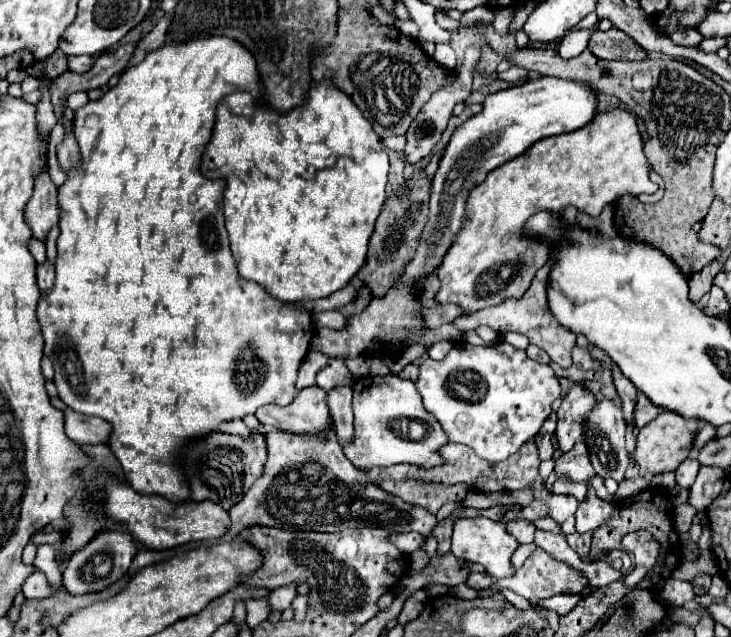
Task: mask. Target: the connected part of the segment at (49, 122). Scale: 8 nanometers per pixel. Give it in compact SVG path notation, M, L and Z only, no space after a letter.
M43 88L43 98L37 104L37 110L39 110L39 128L43 130L43 134L51 134L53 126L57 124L57 120L55 120L55 114L53 114L53 106L49 102L47 88Z

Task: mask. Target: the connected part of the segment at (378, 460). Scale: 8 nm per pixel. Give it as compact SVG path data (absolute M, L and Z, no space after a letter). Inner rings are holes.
M395 374L373 376L371 380L359 380L353 386L353 412L355 412L355 442L345 448L345 456L359 468L371 470L393 464L415 464L419 468L433 468L443 464L439 450L449 444L445 430L439 420L429 414L421 402L421 396L415 388L415 382L401 380ZM411 420L417 420L427 426L427 436L419 442L413 442L403 434L401 426L407 426Z

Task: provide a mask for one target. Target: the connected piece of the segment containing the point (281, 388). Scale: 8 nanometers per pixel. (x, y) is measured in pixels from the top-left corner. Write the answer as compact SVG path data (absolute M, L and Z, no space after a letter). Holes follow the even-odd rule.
M211 36L211 38L201 38L201 40L191 40L191 42L187 42L187 44L165 44L165 46L163 46L163 48L159 48L159 50L155 50L155 52L149 52L149 54L147 54L147 56L145 56L145 60L143 60L143 62L139 62L139 64L137 64L137 66L131 66L131 68L127 68L127 72L123 72L123 74L121 74L121 76L119 76L119 82L117 82L117 84L115 84L115 86L113 86L113 88L109 88L109 90L107 90L107 92L105 92L105 94L103 94L103 96L101 96L101 98L99 98L99 100L95 100L95 102L87 102L87 104L85 104L85 105L84 105L84 106L83 106L83 107L81 107L81 108L79 108L79 109L77 109L77 118L75 118L75 115L74 115L74 118L73 118L73 123L74 123L74 133L75 133L75 138L76 138L76 140L77 140L77 142L79 142L79 150L81 150L81 168L79 168L79 170L71 170L71 172L69 172L69 178L67 178L67 182L65 182L65 184L63 184L63 186L61 186L61 190L59 190L59 204L61 204L61 224L59 224L59 228L61 228L61 234L59 234L59 238L57 238L57 260L55 260L55 272L57 272L57 280L55 280L55 286L53 286L53 290L51 290L51 292L49 292L49 294L47 294L47 296L43 296L43 298L41 298L41 300L39 300L39 306L37 306L37 322L39 322L39 326L41 326L41 334L43 334L43 338L45 338L45 350L43 350L43 354L45 354L45 356L47 356L47 358L49 358L49 360L51 360L51 362L53 362L53 368L55 368L55 380L53 380L53 382L55 382L55 386L57 386L57 390L59 390L59 398L61 398L61 400L63 400L63 402L65 402L65 404L67 404L67 406L69 406L69 408L73 408L73 410L75 410L75 412L81 412L81 414L85 414L85 416L101 416L101 418L103 418L103 420L107 420L107 422L109 422L109 424L111 424L111 426L113 426L113 434L111 434L111 440L109 440L109 446L111 446L111 450L113 450L113 452L115 452L115 456L117 456L117 458L119 458L119 462L121 462L121 466L123 466L123 470L125 470L125 476L127 476L127 480L129 480L129 484L131 484L131 486L133 486L133 488L135 488L135 490L137 490L137 492L139 492L139 494L159 494L159 496L165 496L165 498L167 498L167 500L173 500L173 502L181 502L181 500L187 500L187 498L189 498L189 488L187 488L187 484L185 484L185 478L183 478L183 476L181 476L181 474L179 474L179 472L177 472L177 468L175 468L175 466L173 466L173 460L175 460L175 454L177 454L177 448L181 448L181 444L185 444L185 440L189 440L189 438L197 438L197 436L205 436L205 434L209 434L209 432L215 432L215 430L219 430L219 424L221 424L221 422L225 422L225 420L231 420L231 418L235 418L235 416L239 416L239 418L241 418L241 416L245 416L245 414L255 414L255 410L257 410L257 408L259 408L259 406L263 406L263 404L271 404L271 402L273 402L273 404L279 404L279 406L287 406L287 404L289 404L289 402L291 402L291 400L293 400L293 398L295 398L295 396L297 396L297 390L295 390L295 378L297 378L297 370L299 370L299 364L301 364L301 360L303 360L303 358L305 358L305 354L307 354L307 352L309 352L309 340L311 340L311 338L313 338L313 332L315 332L315 326L313 326L313 320L311 320L311 314L307 314L307 312L305 312L305 310L303 310L303 308L299 308L299 304L295 304L295 306L293 306L293 304L281 304L281 302L277 302L277 300L273 300L273 298L269 298L269 296L265 296L265 292L261 292L261 288L257 288L257 284L253 284L253 282L247 282L247 280L241 280L241 278L239 278L239 276L237 276L237 270L235 270L235 264L233 264L233 256L231 256L231 250L229 250L229 240L227 240L227 230L225 230L225 224L223 224L223 192L225 192L225 180L223 180L223 178L219 178L219 180L209 180L209 178L207 178L207 176L203 176L203 174L201 174L201 170L199 170L199 168L201 168L201 158L203 158L203 152L205 152L205 148L207 148L207 144L209 144L209 140L211 140L211 132L213 132L213 126L215 126L215 112L217 112L217 104L219 104L219 100L223 100L223 98L225 98L225 96L229 96L229 94L233 94L233 92L249 92L249 94L251 94L251 96L253 96L253 98L255 98L255 100L261 100L261 98L263 98L263 92L261 92L261 76L259 76L259 74L257 74L257 72L259 72L259 70L257 70L257 62L255 62L255 56L253 56L253 54L251 54L251 52L249 52L249 50L247 50L247 48L245 48L245 46L241 46L241 42L237 42L237 40L233 40L233 38L225 38L225 36ZM243 352L251 352L251 354L253 354L253 356L255 356L255 358L257 358L257 360L261 360L261 362L263 362L263 364L265 364L265 366L267 366L267 368L269 368L269 378L263 378L263 380L261 380L261 364L257 364L257 360L255 360L255 358L253 358L253 360L247 360L247 364L245 364L245 362L243 362L243 364L241 364L241 366L239 366L239 368L237 368L237 364L239 364L239 362L241 362L241 356L243 356Z

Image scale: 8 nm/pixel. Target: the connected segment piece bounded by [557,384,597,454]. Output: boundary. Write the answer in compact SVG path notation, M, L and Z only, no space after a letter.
M575 384L575 388L563 398L561 408L557 410L557 438L561 446L561 454L567 454L577 440L581 440L587 414L597 406L597 400L591 392L583 388L583 384Z

